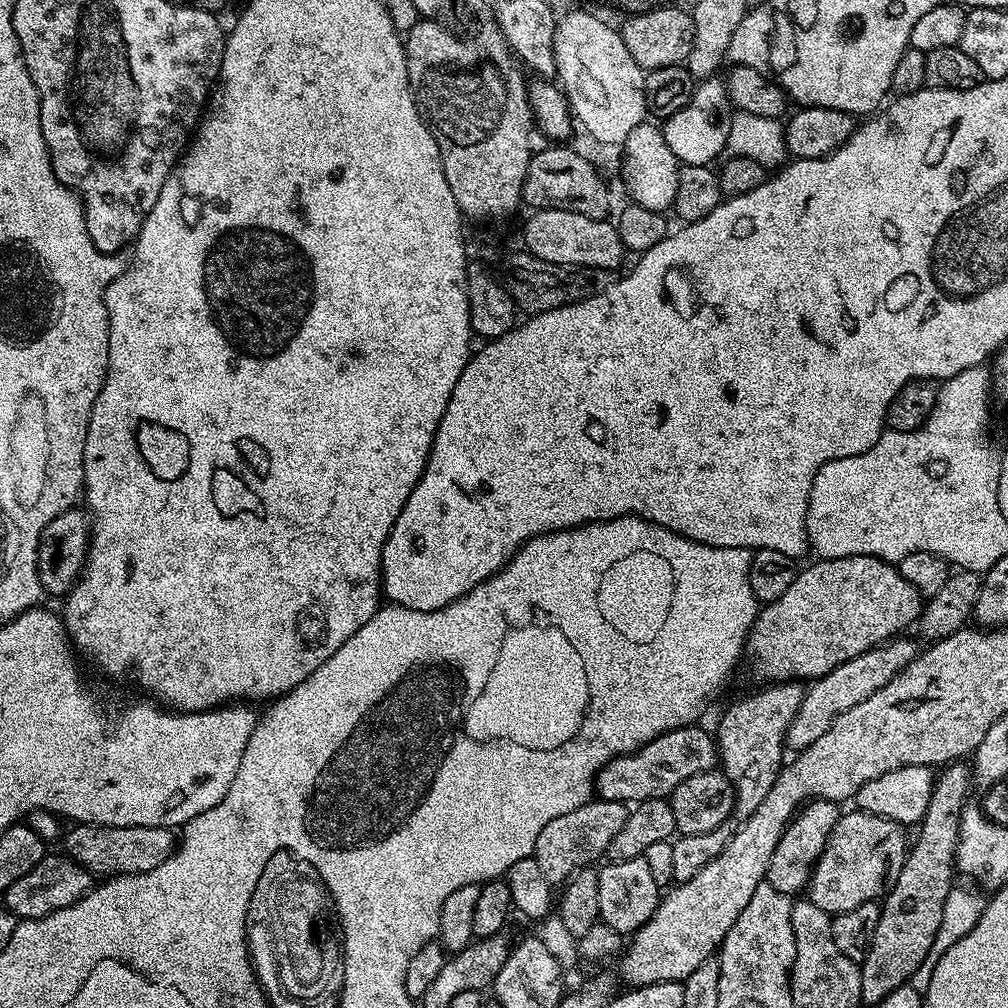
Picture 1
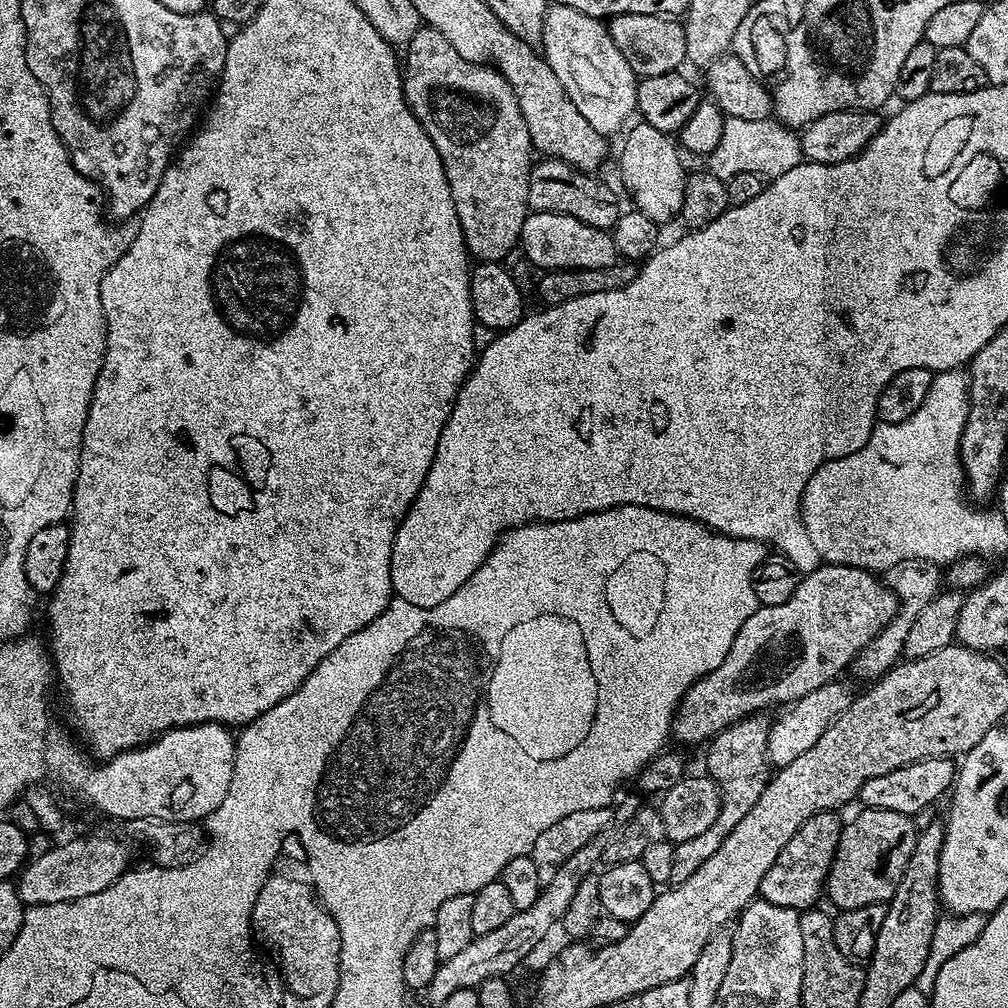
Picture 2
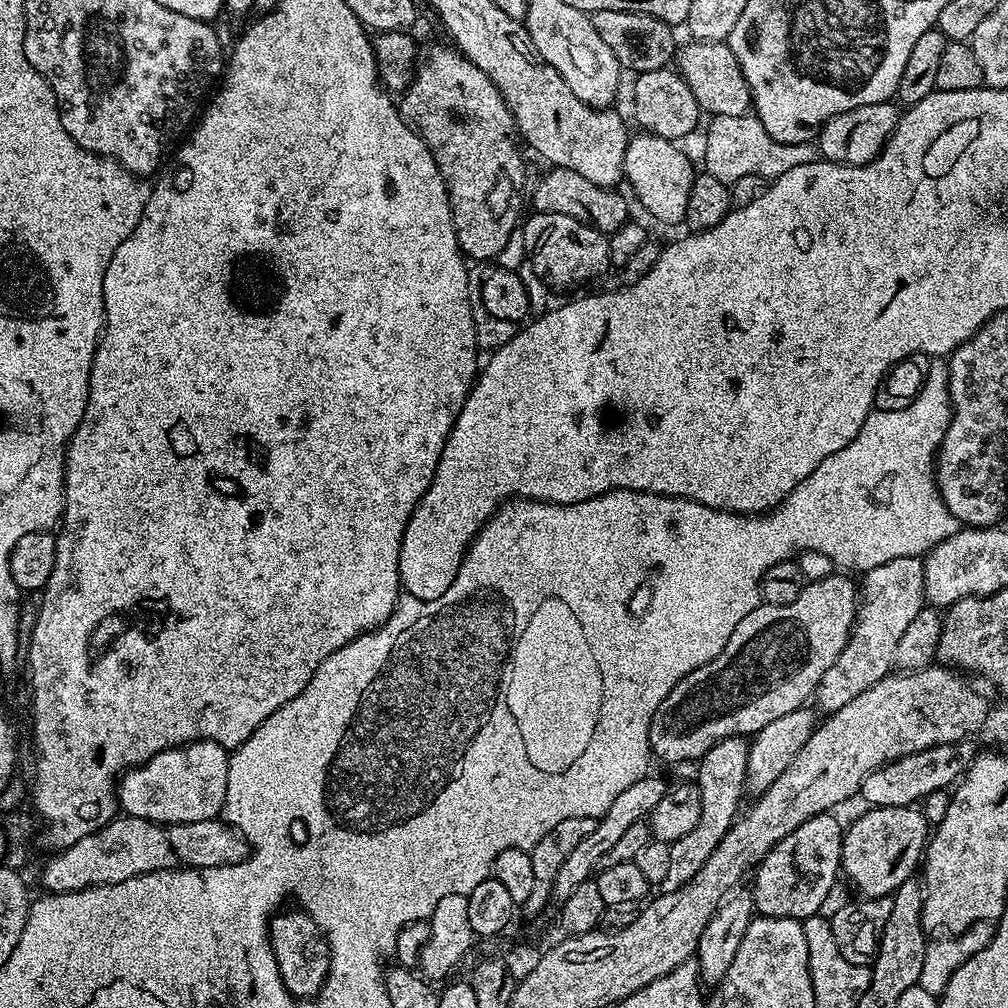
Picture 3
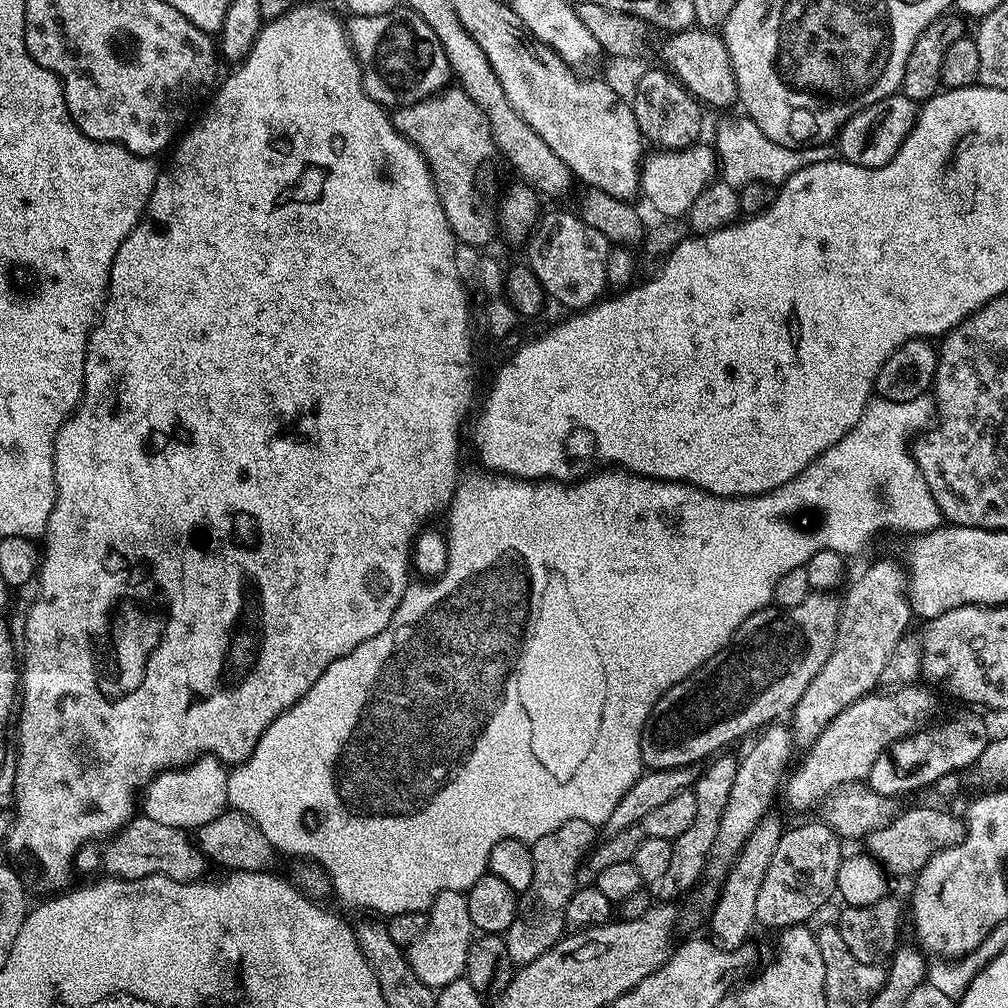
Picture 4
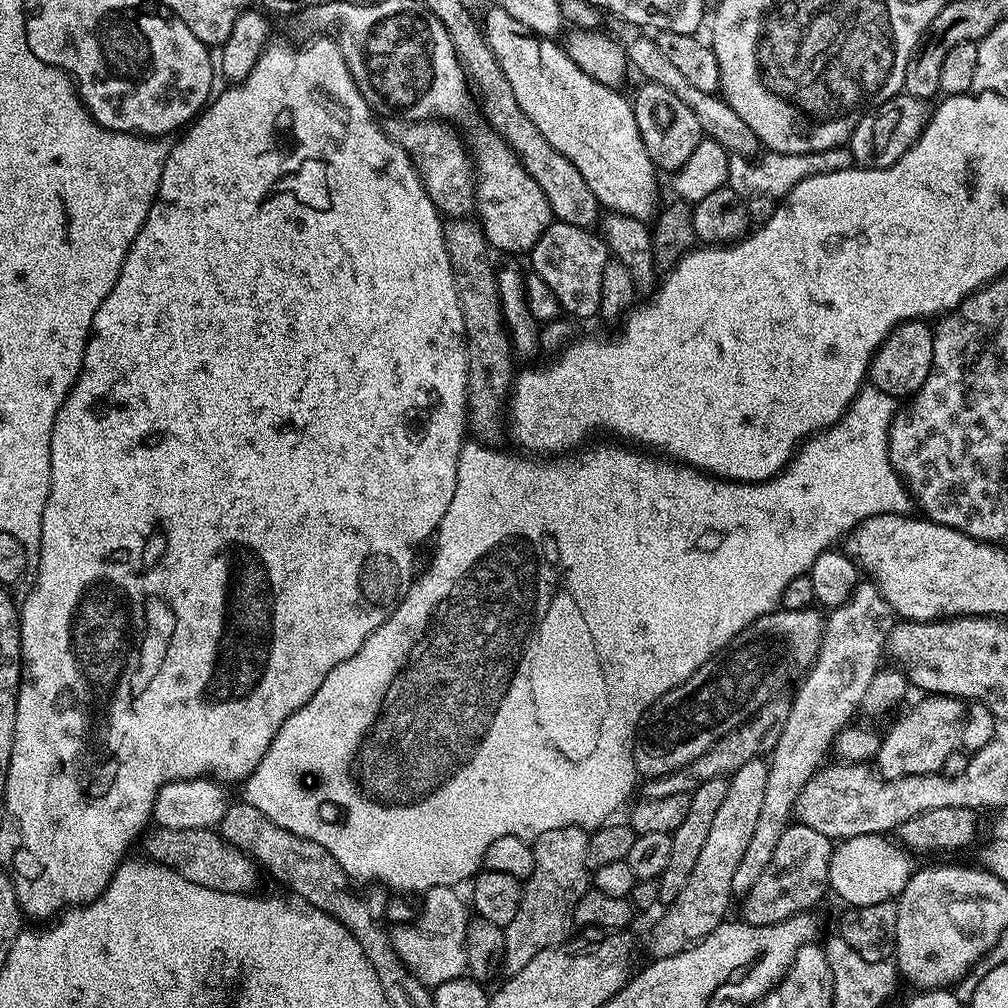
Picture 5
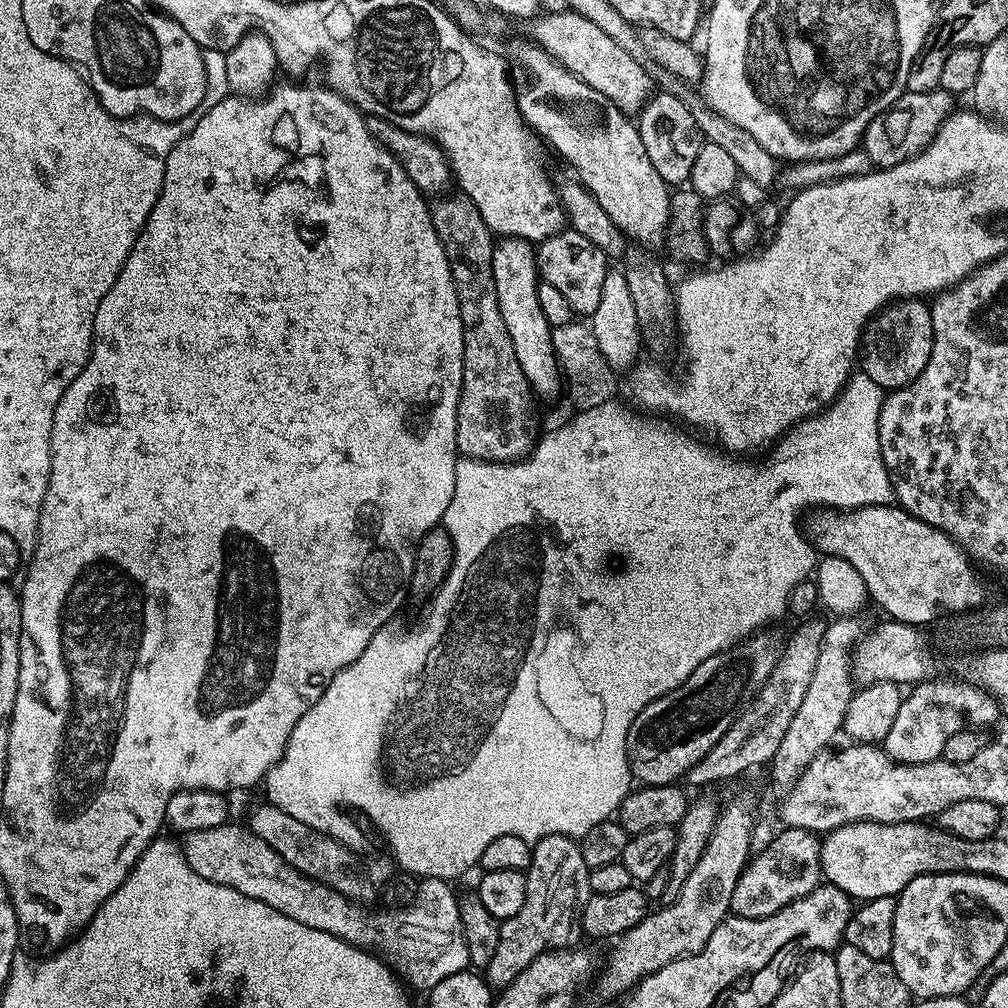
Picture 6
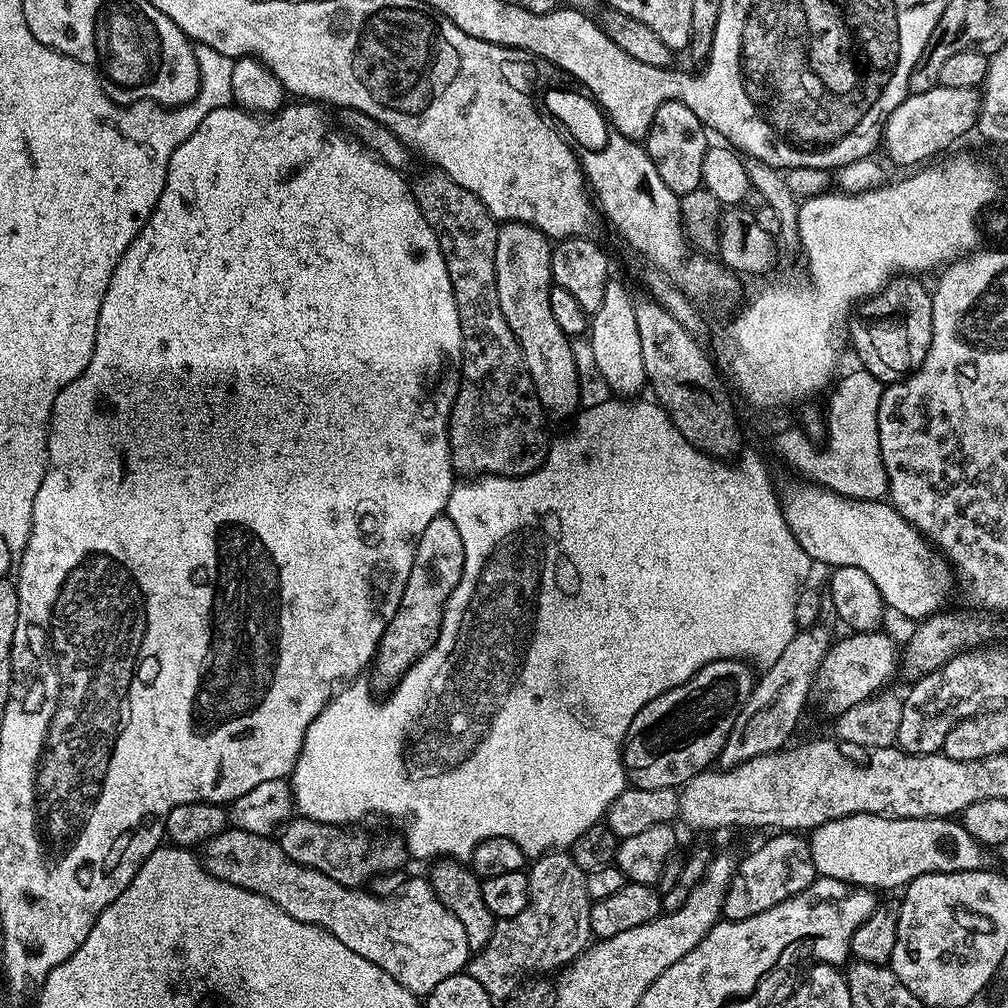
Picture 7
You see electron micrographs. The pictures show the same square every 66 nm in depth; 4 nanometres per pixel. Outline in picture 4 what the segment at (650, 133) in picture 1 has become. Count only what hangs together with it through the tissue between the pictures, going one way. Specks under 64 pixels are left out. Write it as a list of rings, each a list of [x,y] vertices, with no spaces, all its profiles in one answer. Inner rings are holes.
[[[697,142],[691,148],[670,151],[654,150],[647,153],[641,161],[640,189],[641,195],[665,219],[685,217],[694,204],[694,198],[712,183],[718,172],[715,149],[704,142]]]

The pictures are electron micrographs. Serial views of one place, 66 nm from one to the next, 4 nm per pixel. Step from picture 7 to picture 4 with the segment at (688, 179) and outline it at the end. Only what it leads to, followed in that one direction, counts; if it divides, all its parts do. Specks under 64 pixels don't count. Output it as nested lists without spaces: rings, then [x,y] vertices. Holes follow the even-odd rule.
[[[652,68],[637,78],[636,93],[630,96],[632,113],[645,141],[653,149],[678,151],[691,148],[701,139],[700,127],[704,124],[704,116],[700,113],[702,105],[671,71],[660,68]]]

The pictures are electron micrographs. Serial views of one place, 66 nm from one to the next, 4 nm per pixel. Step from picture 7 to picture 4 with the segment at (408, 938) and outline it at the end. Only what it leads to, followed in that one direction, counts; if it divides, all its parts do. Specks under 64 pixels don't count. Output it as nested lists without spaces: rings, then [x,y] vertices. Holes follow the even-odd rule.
[[[137,814],[116,833],[115,836],[103,841],[100,856],[96,853],[95,843],[86,844],[74,857],[74,864],[77,869],[84,872],[92,872],[101,864],[107,875],[112,878],[123,878],[133,880],[134,878],[146,878],[147,876],[169,876],[171,880],[183,880],[185,882],[196,882],[205,875],[204,871],[210,867],[209,861],[196,847],[193,837],[183,828],[174,826],[162,826],[162,822],[154,822],[154,818],[143,814]],[[439,892],[428,912],[428,925],[417,940],[406,949],[414,974],[433,990],[445,988],[450,982],[461,979],[468,966],[468,948],[474,939],[474,929],[468,898],[462,892]]]

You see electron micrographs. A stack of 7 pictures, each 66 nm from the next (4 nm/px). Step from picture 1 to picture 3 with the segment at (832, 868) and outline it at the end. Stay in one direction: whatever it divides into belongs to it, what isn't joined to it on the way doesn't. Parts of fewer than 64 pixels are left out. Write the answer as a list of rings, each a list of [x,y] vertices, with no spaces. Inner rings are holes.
[[[916,806],[869,807],[852,825],[847,825],[842,846],[843,875],[856,884],[861,897],[892,896],[902,882],[913,879],[921,867],[930,825]]]

